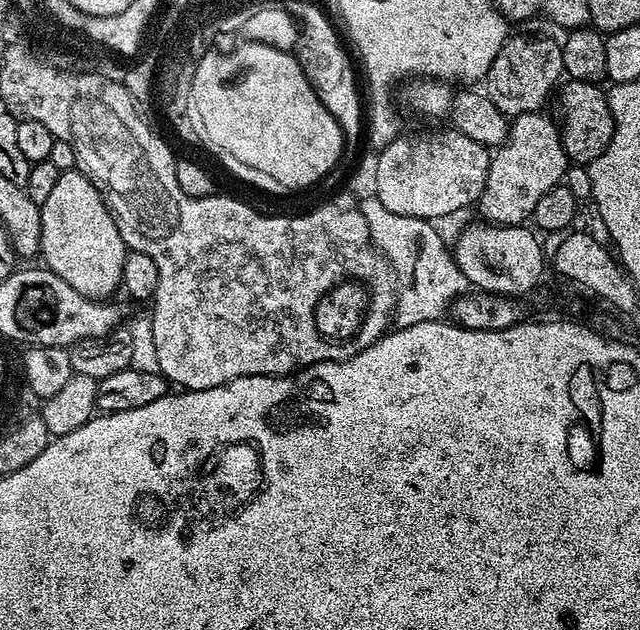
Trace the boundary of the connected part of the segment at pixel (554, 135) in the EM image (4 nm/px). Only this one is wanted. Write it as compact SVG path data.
M545 112L515 117L508 125L507 141L491 153L486 186L478 201L478 209L484 215L481 217L487 223L523 225L542 194L565 179L564 171L570 168L570 161L560 141L560 126Z

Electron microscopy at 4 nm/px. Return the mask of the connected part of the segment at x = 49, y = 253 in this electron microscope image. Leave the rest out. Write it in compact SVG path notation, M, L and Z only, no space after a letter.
M73 170L61 172L50 198L40 205L40 221L42 222L42 234L40 235L39 255L44 256L43 267L50 269L62 282L74 286L78 294L82 294L87 300L107 301L121 287L122 266L126 249L122 234L118 234L118 226L114 222L112 213L104 202L101 189L97 188L83 172Z

